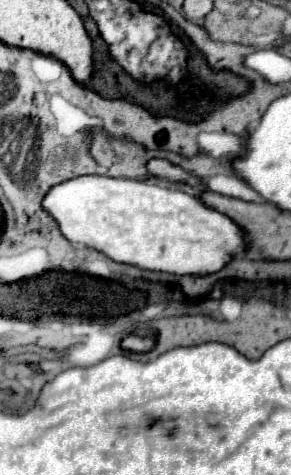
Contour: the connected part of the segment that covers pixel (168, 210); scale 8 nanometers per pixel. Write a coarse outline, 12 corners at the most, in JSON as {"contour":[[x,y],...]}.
{"contour":[[80,175],[42,199],[68,241],[172,275],[246,249],[155,178]]}

